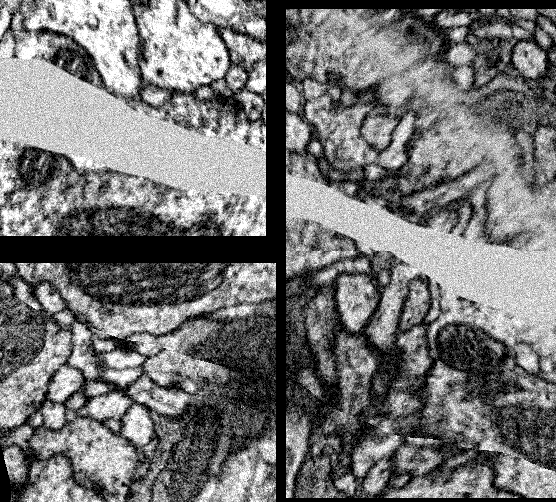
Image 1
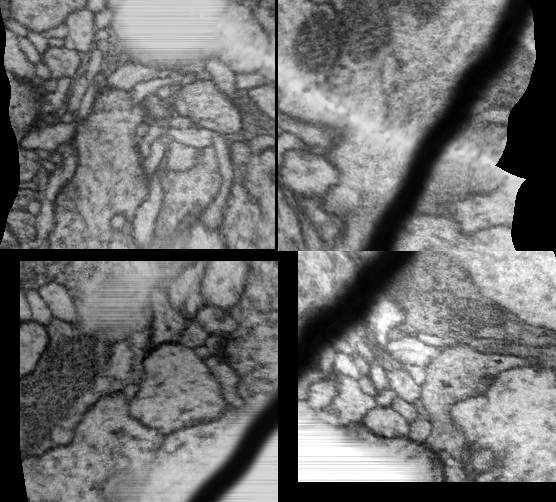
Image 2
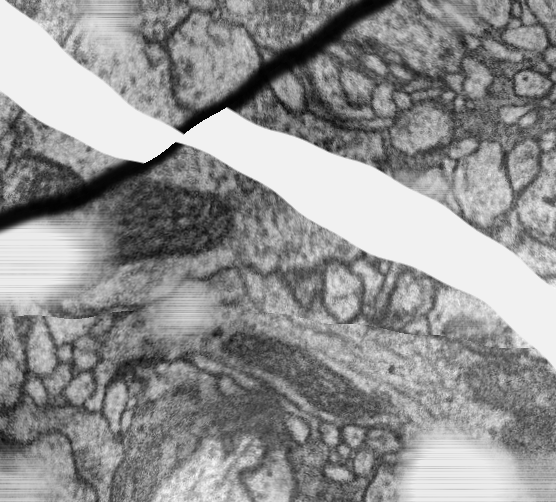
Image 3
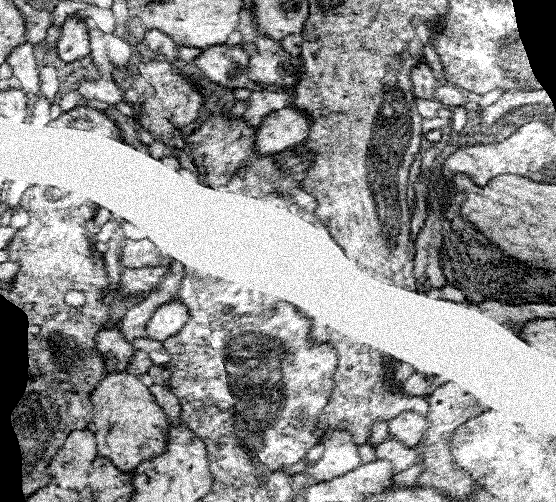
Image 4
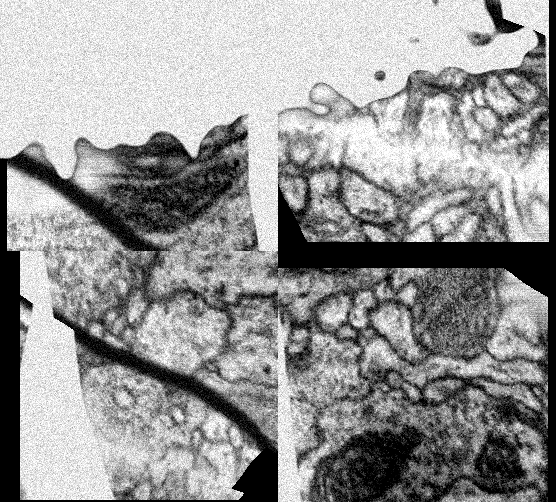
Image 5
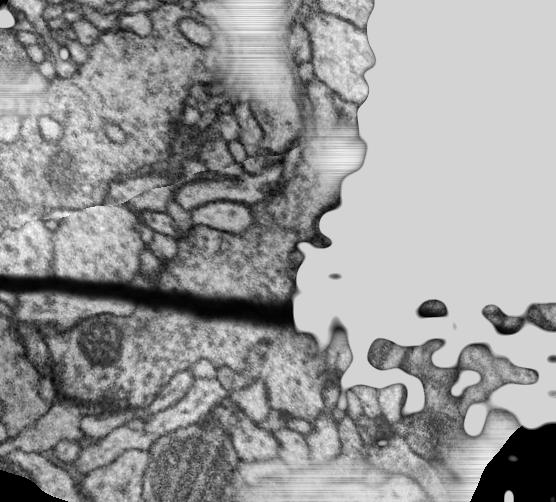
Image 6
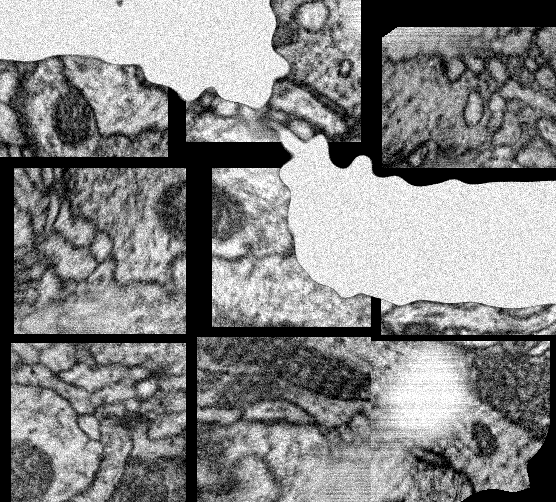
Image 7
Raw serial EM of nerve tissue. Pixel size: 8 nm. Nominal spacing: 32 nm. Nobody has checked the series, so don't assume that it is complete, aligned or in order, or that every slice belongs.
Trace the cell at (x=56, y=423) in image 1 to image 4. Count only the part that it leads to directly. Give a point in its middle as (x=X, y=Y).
(x=406, y=476)

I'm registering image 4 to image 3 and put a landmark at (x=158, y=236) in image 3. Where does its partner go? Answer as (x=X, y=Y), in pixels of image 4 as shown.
(x=267, y=379)

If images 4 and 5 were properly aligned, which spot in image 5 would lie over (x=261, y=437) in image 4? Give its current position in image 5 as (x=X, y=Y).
(x=402, y=430)

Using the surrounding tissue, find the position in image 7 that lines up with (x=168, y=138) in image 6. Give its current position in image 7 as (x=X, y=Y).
(x=387, y=159)

